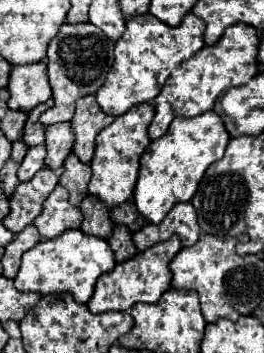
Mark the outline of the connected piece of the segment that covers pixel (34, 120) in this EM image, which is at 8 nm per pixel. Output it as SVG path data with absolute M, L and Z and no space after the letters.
M48 100L48 102L44 102L44 104L40 104L28 112L28 118L24 124L24 138L22 138L28 148L44 144L44 126L38 122L38 118L44 110L48 110L48 106L52 106L52 100Z

